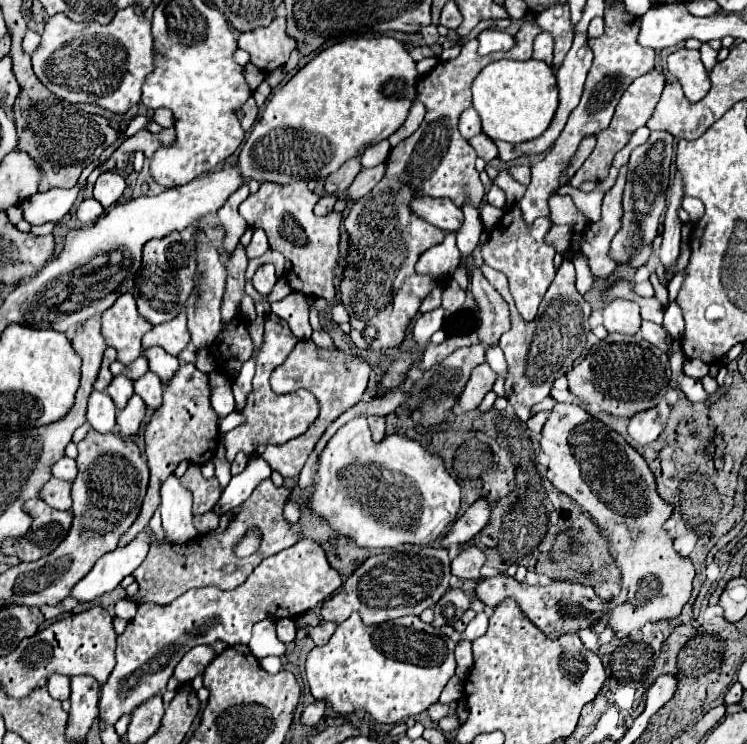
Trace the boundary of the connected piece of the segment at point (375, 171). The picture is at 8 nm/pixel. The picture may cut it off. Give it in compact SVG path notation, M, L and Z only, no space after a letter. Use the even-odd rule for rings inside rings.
M386 163L376 165L376 167L372 167L372 169L362 169L362 171L356 175L354 183L348 187L350 199L356 201L356 199L368 195L368 193L374 189L374 185L380 183L380 179L384 177L384 173L386 173Z

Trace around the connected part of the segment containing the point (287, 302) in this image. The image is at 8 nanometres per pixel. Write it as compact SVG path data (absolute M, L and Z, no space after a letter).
M292 291L288 297L274 303L272 313L286 319L290 323L292 333L298 339L310 339L312 327L310 327L310 321L308 321L308 309L310 309L310 305L308 305L306 295Z

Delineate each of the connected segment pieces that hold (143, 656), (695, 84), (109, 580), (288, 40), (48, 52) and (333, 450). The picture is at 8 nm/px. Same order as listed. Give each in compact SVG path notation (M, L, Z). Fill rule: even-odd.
M300 539L296 545L264 559L250 577L234 591L212 587L192 589L168 605L142 603L136 617L118 637L116 667L100 691L100 721L116 725L122 715L130 715L144 701L160 695L186 651L216 639L228 645L246 645L254 623L264 617L298 617L324 603L342 585L340 575L328 565L324 549L312 539Z
M680 49L668 57L668 71L680 81L688 101L696 103L710 91L710 77L699 50Z
M142 531L136 539L126 543L124 547L116 547L112 553L106 553L96 561L88 577L84 577L72 589L72 597L78 601L92 601L112 589L116 589L124 577L132 575L136 567L144 561L150 549L150 537Z
M276 17L268 27L242 33L238 47L250 53L250 63L260 71L272 71L288 61L296 39L286 33L286 17Z
M130 5L120 9L108 25L100 25L98 21L76 23L64 13L56 13L46 21L42 43L32 55L32 67L38 79L50 89L58 99L68 103L94 103L112 113L126 113L130 107L140 105L142 101L142 85L146 77L156 69L156 51L152 37L152 21L146 17L146 11L136 13L138 5Z
M360 417L340 427L318 455L316 479L310 497L304 501L304 507L328 523L338 535L352 539L358 547L384 549L408 543L430 545L438 541L444 535L446 527L456 519L460 503L460 485L448 473L440 455L432 455L420 441L410 439L404 433L392 433L374 443L366 425L366 417Z

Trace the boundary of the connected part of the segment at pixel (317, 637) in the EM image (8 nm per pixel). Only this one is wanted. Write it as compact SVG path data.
M322 621L320 625L316 627L308 627L308 625L300 626L296 623L297 630L302 630L306 635L310 635L314 639L314 643L317 646L322 646L324 643L328 643L328 639L332 637L334 631L337 628L337 624L333 622Z

